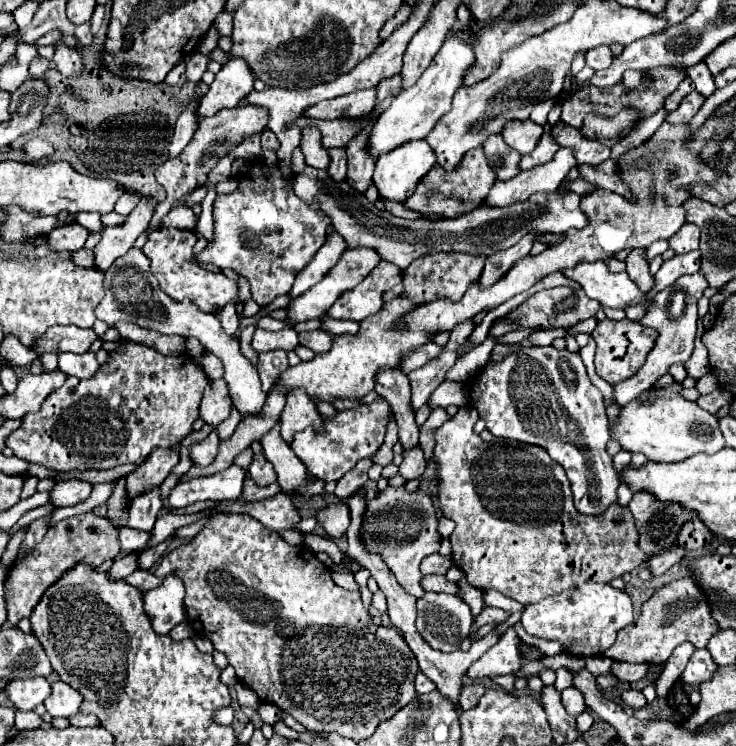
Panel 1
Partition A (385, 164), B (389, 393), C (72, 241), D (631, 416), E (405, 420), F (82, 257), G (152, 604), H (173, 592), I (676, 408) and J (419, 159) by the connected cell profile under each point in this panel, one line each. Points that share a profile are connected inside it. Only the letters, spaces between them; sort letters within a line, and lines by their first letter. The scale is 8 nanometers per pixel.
A J
B E
C
D I
F
G H

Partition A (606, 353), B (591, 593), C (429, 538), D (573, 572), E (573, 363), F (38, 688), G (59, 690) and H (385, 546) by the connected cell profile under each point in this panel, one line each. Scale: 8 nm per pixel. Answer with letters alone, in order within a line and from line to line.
A
B
C H
D
E
F
G

